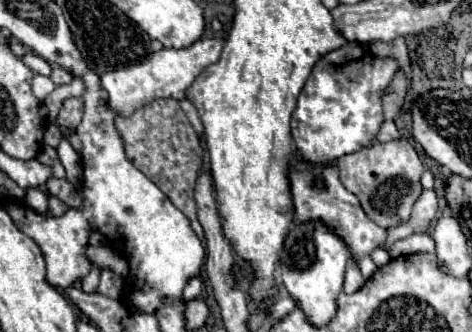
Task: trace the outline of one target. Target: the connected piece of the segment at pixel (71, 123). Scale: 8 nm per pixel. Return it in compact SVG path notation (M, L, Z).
M66 99L58 113L58 123L66 129L76 129L80 123L80 99Z

